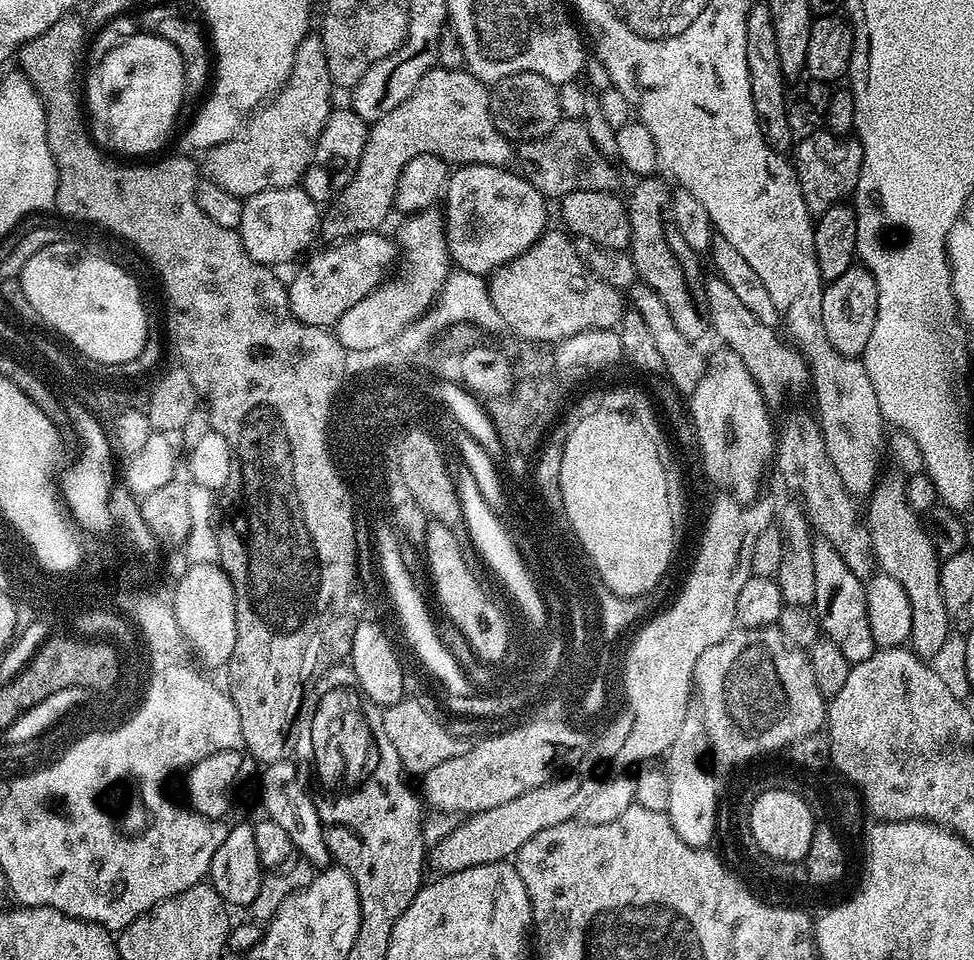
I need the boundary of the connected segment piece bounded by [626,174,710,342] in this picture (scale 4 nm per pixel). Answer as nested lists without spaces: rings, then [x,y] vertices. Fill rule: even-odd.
[[[653,174],[637,179],[632,197],[627,197],[628,217],[632,227],[630,255],[637,277],[656,291],[662,302],[666,302],[666,310],[670,310],[670,318],[674,318],[674,326],[678,326],[679,333],[696,342],[710,328],[704,293],[706,280],[700,277],[701,257],[690,250],[682,234],[678,234],[678,226],[672,220],[672,192],[658,177]]]

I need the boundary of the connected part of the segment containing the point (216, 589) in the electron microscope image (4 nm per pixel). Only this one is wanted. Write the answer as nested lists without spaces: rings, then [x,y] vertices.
[[[219,563],[192,564],[189,572],[177,579],[173,594],[172,608],[176,615],[180,634],[187,647],[196,651],[196,656],[204,660],[208,668],[223,669],[230,654],[234,654],[236,637],[236,595],[230,578]]]

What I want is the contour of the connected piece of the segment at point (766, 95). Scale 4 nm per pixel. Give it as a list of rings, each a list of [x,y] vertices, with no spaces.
[[[766,2],[749,3],[746,18],[746,70],[750,70],[750,98],[760,119],[766,142],[776,152],[784,154],[793,147],[792,124],[788,121],[788,100],[784,97],[786,78],[782,74],[782,62],[778,62],[778,41],[774,38],[774,18],[770,16],[770,6]]]

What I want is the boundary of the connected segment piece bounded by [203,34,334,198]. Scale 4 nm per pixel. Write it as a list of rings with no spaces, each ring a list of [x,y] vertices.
[[[319,34],[304,36],[294,54],[294,66],[290,70],[287,84],[271,100],[261,104],[252,113],[246,124],[246,135],[243,138],[227,140],[217,148],[208,149],[203,157],[204,164],[208,167],[207,175],[214,182],[218,182],[218,186],[241,198],[253,196],[262,190],[297,187],[304,179],[304,172],[316,152],[316,143],[320,141],[328,115],[333,110],[332,92],[334,93],[334,85],[330,78],[330,70],[326,66],[326,50],[322,46],[322,38]]]

